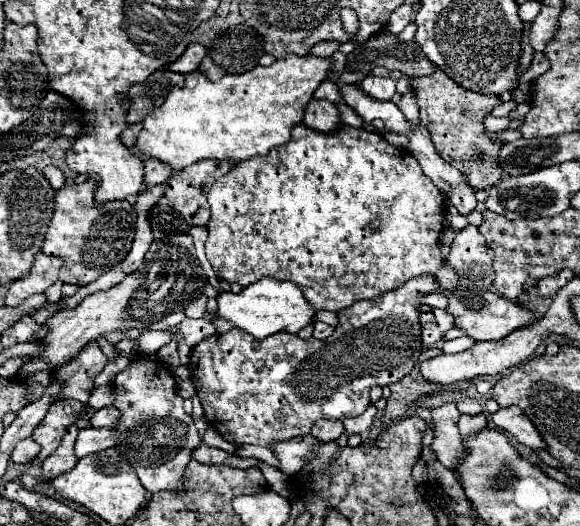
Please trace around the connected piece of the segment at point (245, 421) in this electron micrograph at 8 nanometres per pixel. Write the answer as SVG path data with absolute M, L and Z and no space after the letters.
M423 274L395 290L389 290L387 294L381 294L379 298L355 302L355 306L337 314L339 324L327 340L303 340L297 334L279 332L259 342L235 328L227 334L213 334L205 338L191 350L189 362L189 372L199 386L197 394L205 410L205 420L225 440L237 446L255 444L269 448L271 442L309 434L311 426L321 418L345 420L361 414L371 404L369 390L373 386L393 384L413 370L423 348L417 316L421 306L419 300L429 292L435 292L435 276Z

